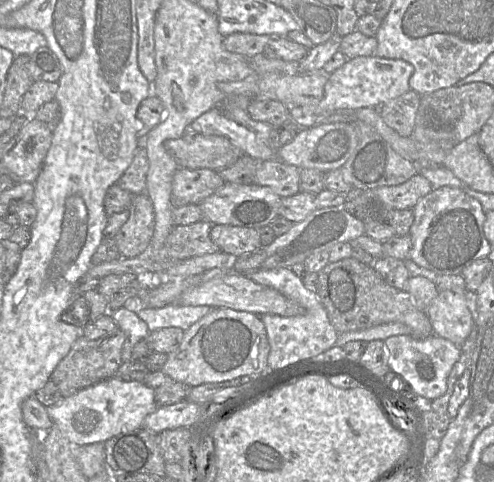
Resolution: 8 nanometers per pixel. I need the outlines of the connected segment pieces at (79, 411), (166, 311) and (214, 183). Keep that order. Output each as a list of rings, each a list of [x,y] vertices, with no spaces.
[[[110,377],[46,408],[53,425],[59,428],[70,443],[83,446],[104,443],[114,436],[140,428],[145,417],[157,407],[154,391],[143,382],[128,382]]]
[[[173,303],[162,308],[135,307],[135,313],[147,324],[151,333],[168,327],[186,331],[192,324],[208,314],[211,309],[209,306],[185,306]]]
[[[178,168],[172,181],[173,208],[199,204],[225,184],[218,171],[211,169]]]

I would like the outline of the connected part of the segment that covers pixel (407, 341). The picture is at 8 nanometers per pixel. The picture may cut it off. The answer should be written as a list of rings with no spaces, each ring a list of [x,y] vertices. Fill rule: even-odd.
[[[433,334],[425,339],[415,338],[412,335],[396,335],[387,338],[384,342],[388,352],[388,366],[406,381],[407,390],[412,390],[430,400],[446,392],[447,378],[454,364],[459,360],[460,347]]]

